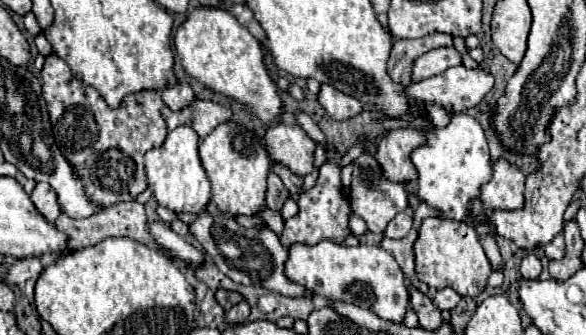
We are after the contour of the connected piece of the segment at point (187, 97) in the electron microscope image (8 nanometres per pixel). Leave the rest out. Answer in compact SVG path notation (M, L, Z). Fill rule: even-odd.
M177 81L177 85L173 87L165 87L159 91L163 103L171 109L171 111L181 111L183 107L187 107L189 103L195 101L195 93L191 89L189 83L181 83Z

